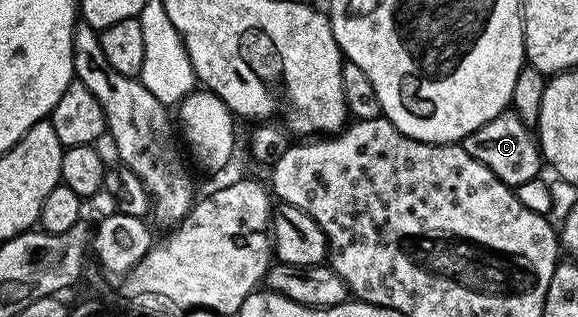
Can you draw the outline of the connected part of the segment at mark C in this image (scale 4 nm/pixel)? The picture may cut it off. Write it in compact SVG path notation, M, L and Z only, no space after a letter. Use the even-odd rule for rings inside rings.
M510 108L493 116L493 120L481 124L481 128L469 132L469 136L461 139L461 145L465 152L469 152L469 156L473 156L473 160L477 160L477 164L485 164L485 168L489 168L497 180L512 188L525 184L525 180L540 177L539 169L545 166L532 127L526 126L521 116L517 116Z

